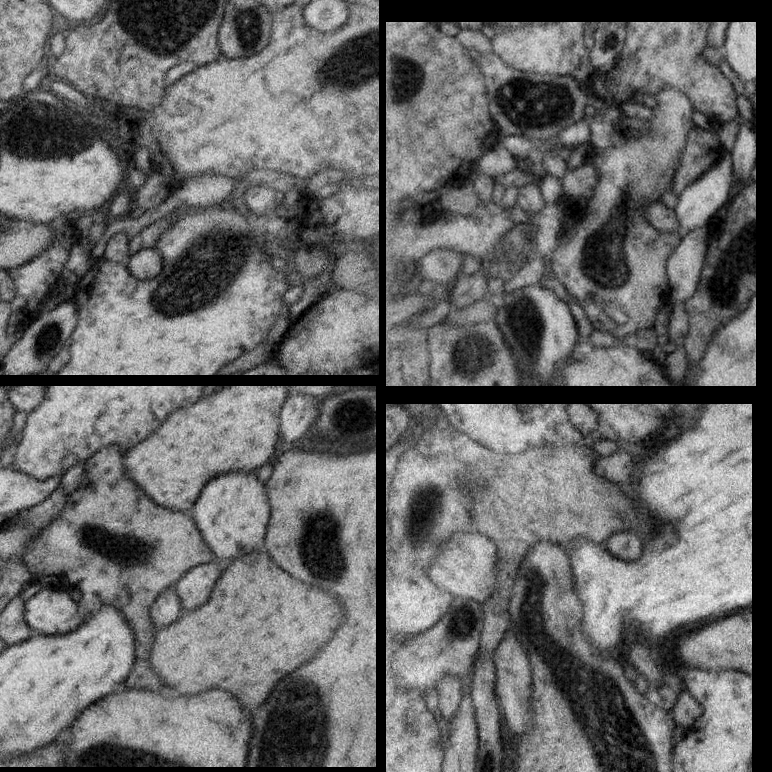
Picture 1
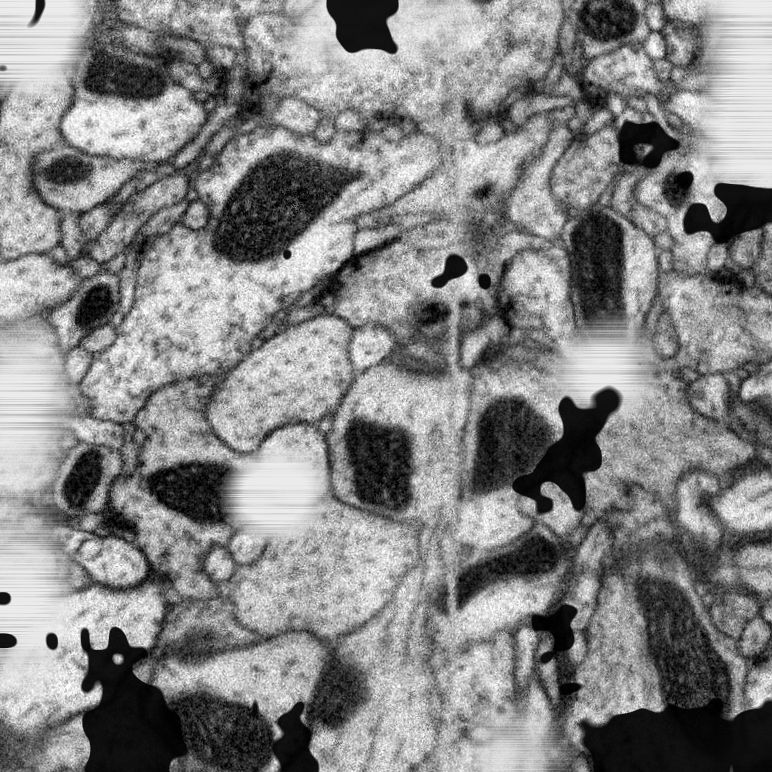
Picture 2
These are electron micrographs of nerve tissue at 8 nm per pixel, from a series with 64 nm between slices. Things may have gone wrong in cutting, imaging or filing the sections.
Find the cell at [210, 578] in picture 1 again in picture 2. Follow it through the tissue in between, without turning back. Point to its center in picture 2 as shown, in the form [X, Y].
[246, 547]

